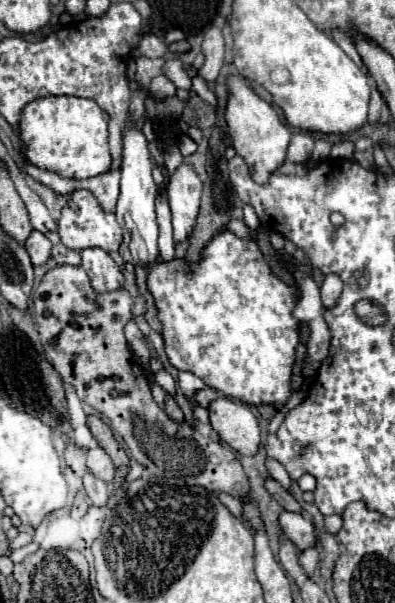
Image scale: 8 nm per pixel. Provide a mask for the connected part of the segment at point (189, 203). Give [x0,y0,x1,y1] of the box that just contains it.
[168,164,202,242]

